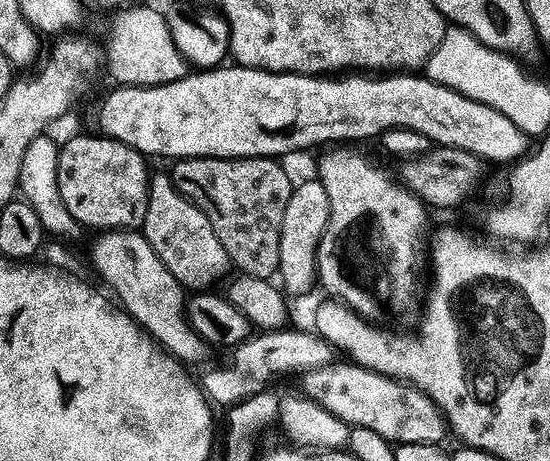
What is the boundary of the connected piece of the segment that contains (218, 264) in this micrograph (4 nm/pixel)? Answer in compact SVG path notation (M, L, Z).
M155 174L150 181L148 193L148 217L140 228L148 245L164 261L168 273L176 277L178 284L190 293L206 293L214 287L229 271L232 271L230 254L224 249L220 237L216 237L216 229L212 229L212 221L191 199L185 199L178 192L169 174Z

